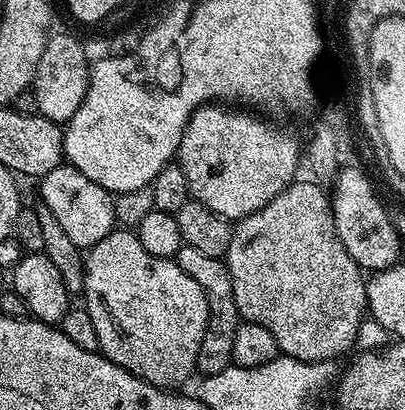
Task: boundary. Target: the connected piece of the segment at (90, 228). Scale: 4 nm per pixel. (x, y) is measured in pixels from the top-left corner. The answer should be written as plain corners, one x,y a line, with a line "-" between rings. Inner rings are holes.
62,163
54,167
46,176
39,178
40,185
39,200
50,207
51,213
58,218
58,223
66,231
66,235
81,251
87,251
97,245
106,235
112,232
116,225
114,215
113,194
109,193
94,179
86,179
82,171
78,171
70,164

